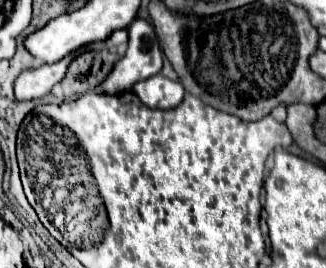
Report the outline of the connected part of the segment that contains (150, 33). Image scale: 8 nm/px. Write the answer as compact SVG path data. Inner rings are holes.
M136 18L130 28L130 42L124 58L112 70L112 76L96 88L98 94L128 92L136 82L156 76L162 70L162 50L154 26L142 18Z

